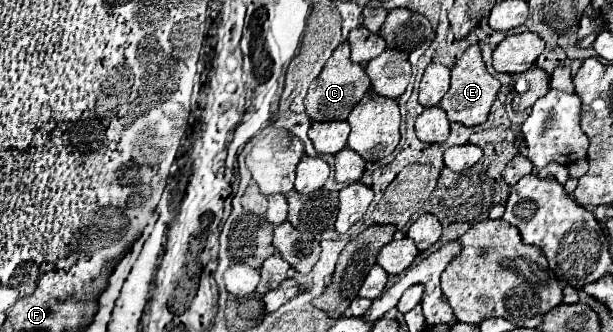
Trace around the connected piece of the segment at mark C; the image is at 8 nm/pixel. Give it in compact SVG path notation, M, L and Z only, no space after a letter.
M341 43L329 61L325 63L319 77L309 85L307 97L305 97L305 109L307 115L313 121L343 121L351 113L351 109L361 101L365 91L369 89L369 79L365 75L365 69L359 63L353 63L349 59L349 43Z

